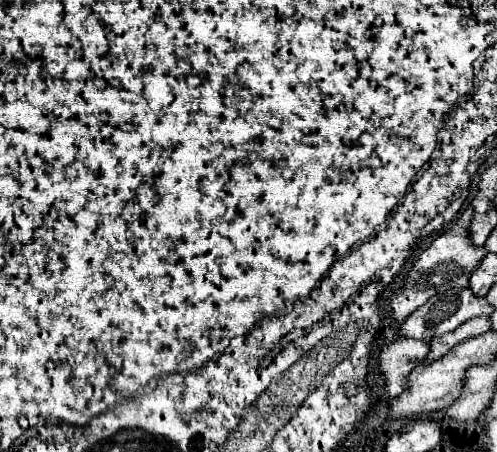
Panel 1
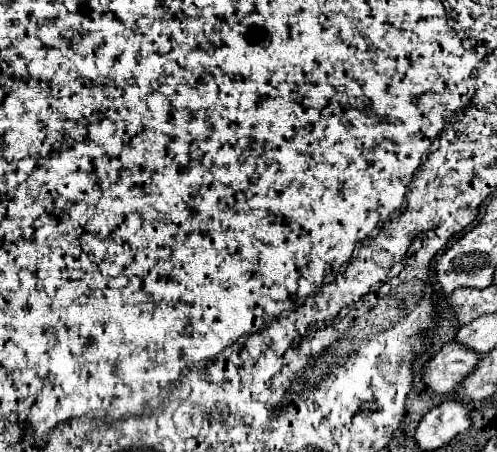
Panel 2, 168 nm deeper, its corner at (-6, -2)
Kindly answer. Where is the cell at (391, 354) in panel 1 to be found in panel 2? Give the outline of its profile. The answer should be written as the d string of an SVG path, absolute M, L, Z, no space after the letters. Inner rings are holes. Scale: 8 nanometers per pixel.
M449 342L425 364L421 380L433 392L447 394L475 368L479 358L481 356L477 352L463 348L457 342Z

